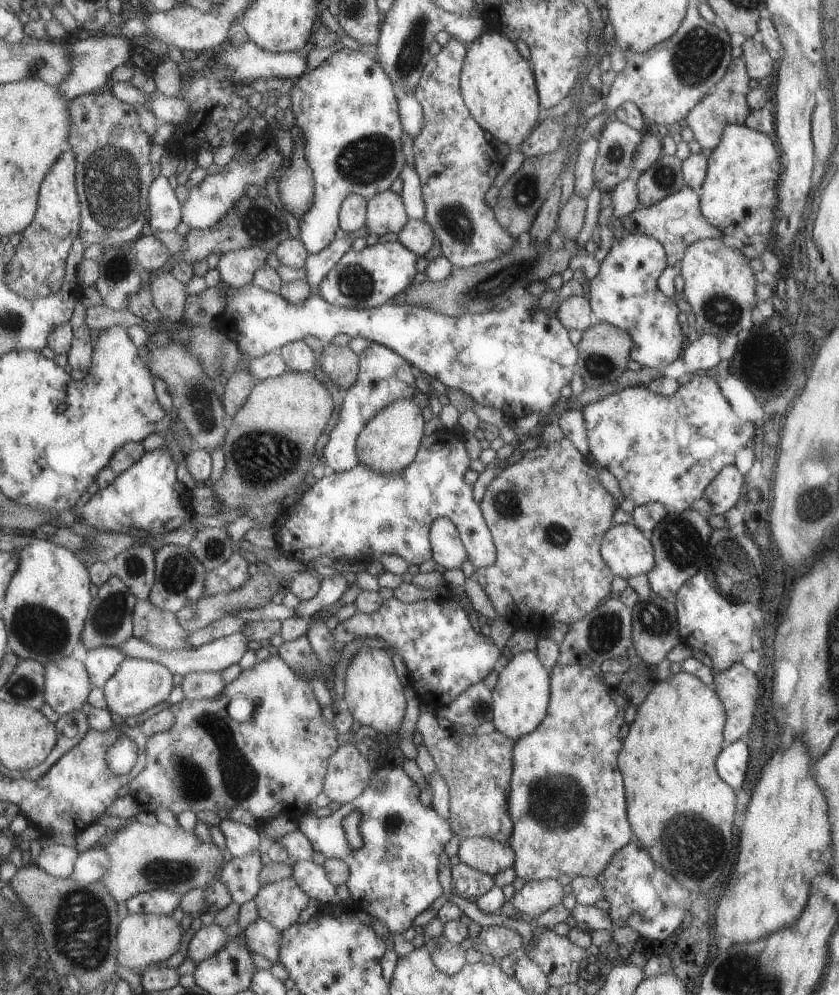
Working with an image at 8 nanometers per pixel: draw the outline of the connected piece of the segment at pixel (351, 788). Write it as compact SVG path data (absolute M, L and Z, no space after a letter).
M353 743L342 744L329 761L328 776L324 780L324 794L341 805L352 803L365 792L375 771L376 768L371 770L371 762L367 760L367 756L361 754Z

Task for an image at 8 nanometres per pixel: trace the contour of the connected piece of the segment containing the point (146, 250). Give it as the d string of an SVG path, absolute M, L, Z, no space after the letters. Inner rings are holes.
M146 232L133 242L140 266L150 274L159 271L172 257L172 252L155 235Z

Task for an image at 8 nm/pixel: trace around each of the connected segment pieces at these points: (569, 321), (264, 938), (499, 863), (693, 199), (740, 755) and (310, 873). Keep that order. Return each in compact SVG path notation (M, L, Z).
M585 293L565 297L557 309L555 316L566 329L582 332L591 326L591 310Z
M259 916L245 928L243 934L251 952L262 955L273 964L279 962L282 931L274 924Z
M467 837L461 839L457 855L461 863L468 864L481 872L490 874L493 878L500 872L513 867L516 861L516 850L510 843L504 844L489 837Z
M683 186L677 192L671 193L649 207L641 207L636 204L632 207L633 212L621 218L623 228L629 233L652 236L661 243L661 246L664 246L667 264L656 283L665 296L669 298L678 296L673 289L673 278L680 274L680 260L685 248L696 239L722 238L722 232L704 220L704 216L700 212L699 192L691 187Z
M741 739L725 745L717 760L717 774L728 783L733 790L737 790L745 780L747 768L747 744Z
M295 861L294 876L297 884L312 899L329 904L341 904L341 898L336 886L328 879L324 865L315 864L313 861Z

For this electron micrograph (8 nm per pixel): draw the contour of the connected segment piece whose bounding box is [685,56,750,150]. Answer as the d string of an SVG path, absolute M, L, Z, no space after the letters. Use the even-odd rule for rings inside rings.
M741 56L729 62L727 72L717 81L712 92L703 97L685 118L694 139L702 149L715 149L720 144L723 130L729 125L743 125L745 117L750 113L747 108L747 92L750 91L747 88L747 82L749 80L747 80L748 72L745 72L745 67L746 64Z

